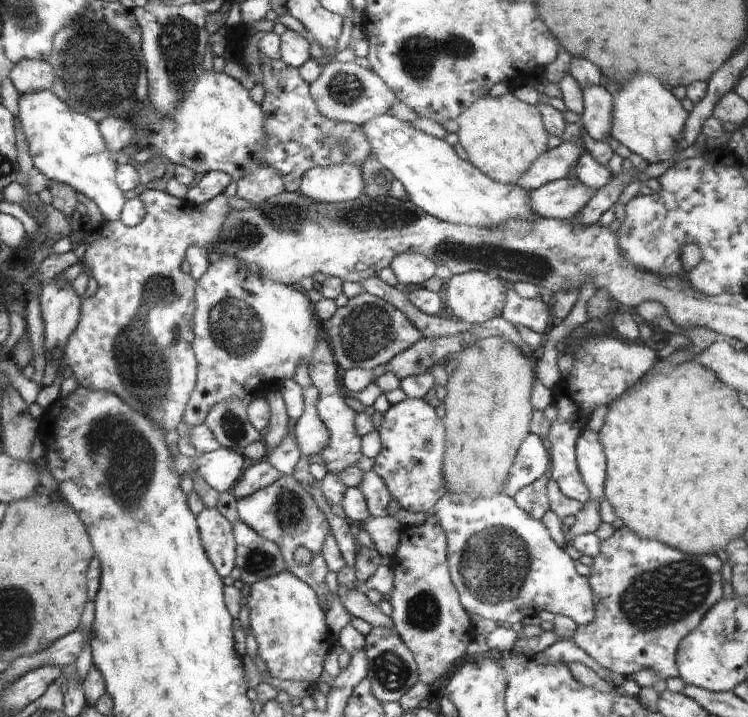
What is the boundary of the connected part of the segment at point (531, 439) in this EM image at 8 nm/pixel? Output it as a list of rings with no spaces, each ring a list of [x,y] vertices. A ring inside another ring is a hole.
[[[532,432],[522,441],[513,460],[508,480],[502,493],[513,497],[518,490],[537,481],[549,470],[550,457],[546,440]]]

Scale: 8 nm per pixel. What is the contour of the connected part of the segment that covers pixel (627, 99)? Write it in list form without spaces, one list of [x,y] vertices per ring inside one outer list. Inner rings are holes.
[[[637,73],[622,86],[620,94],[613,96],[615,109],[611,136],[614,145],[622,143],[630,152],[642,156],[649,164],[664,162],[676,158],[679,150],[679,139],[689,112],[682,107],[681,101],[676,99],[671,89],[665,87],[654,75]]]

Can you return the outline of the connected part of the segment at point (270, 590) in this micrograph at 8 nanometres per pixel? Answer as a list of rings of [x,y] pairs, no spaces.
[[[289,571],[256,581],[250,589],[248,596],[249,629],[252,630],[257,640],[258,654],[266,663],[268,672],[272,677],[279,678],[281,681],[292,680],[292,682],[308,682],[308,684],[318,685],[325,658],[332,650],[334,640],[326,624],[326,615],[319,604],[316,592]]]

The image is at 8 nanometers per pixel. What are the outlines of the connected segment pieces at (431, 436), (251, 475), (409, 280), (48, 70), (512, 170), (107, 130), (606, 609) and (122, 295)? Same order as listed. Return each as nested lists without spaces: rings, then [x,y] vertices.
[[[407,397],[400,403],[390,405],[390,408],[383,414],[381,426],[377,429],[382,448],[378,456],[374,458],[372,470],[385,482],[386,488],[392,500],[400,504],[400,508],[410,512],[420,512],[420,514],[432,513],[432,507],[446,493],[443,460],[445,447],[445,426],[443,419],[436,415],[434,407],[422,399],[411,399]]]
[[[260,461],[252,464],[250,468],[243,471],[241,478],[236,482],[230,492],[237,501],[239,498],[245,499],[257,490],[270,486],[280,477],[280,472],[268,461]]]
[[[407,252],[395,256],[389,267],[396,275],[398,283],[418,286],[436,274],[437,266],[423,254]]]
[[[28,59],[16,63],[8,77],[21,94],[30,91],[48,91],[55,80],[53,68],[48,61]]]
[[[513,92],[495,98],[486,96],[475,100],[456,121],[459,126],[456,134],[468,156],[467,159],[493,180],[506,184],[516,183],[525,172],[528,172],[532,163],[549,150],[546,144],[550,134],[544,128],[539,108],[518,99]]]
[[[110,115],[98,123],[99,131],[105,138],[108,150],[113,154],[113,159],[116,162],[117,152],[136,142],[137,126],[124,117],[120,118],[116,115]]]
[[[623,525],[619,529],[616,529],[608,539],[601,541],[601,549],[594,557],[594,563],[591,566],[591,575],[588,580],[593,592],[596,617],[594,617],[594,620],[590,624],[577,625],[575,635],[573,636],[575,644],[582,648],[596,662],[604,666],[604,668],[608,668],[608,670],[616,672],[616,674],[633,675],[635,672],[644,669],[652,669],[664,680],[678,676],[679,670],[677,669],[676,653],[680,641],[690,631],[696,630],[696,627],[700,624],[700,621],[704,618],[708,610],[722,599],[722,585],[724,582],[721,577],[722,565],[723,562],[716,555],[691,555],[683,553],[660,541],[641,539],[638,535],[632,533],[626,525]]]
[[[145,188],[140,197],[145,215],[136,226],[126,226],[120,220],[108,221],[91,236],[80,262],[96,279],[98,288],[96,294],[81,301],[79,325],[68,337],[63,364],[72,368],[80,388],[114,393],[136,412],[152,419],[164,432],[170,432],[183,421],[197,379],[193,351],[197,282],[182,272],[181,262],[189,244],[197,244],[205,255],[214,250],[216,244],[221,244],[221,226],[232,208],[224,194],[209,200],[203,210],[159,189]]]

